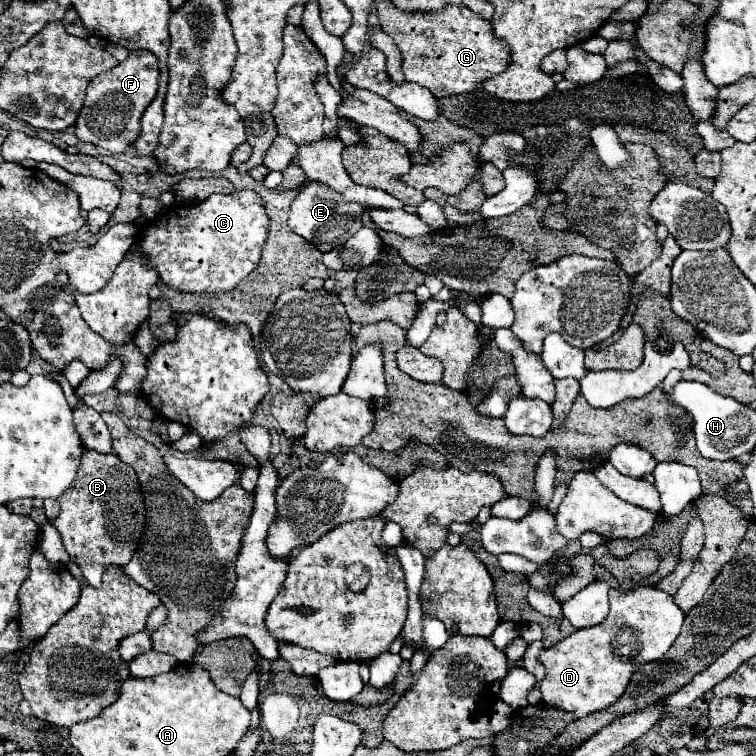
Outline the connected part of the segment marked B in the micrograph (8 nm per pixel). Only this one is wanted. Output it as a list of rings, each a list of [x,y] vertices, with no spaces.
[[[86,450],[70,490],[58,498],[58,504],[60,512],[50,524],[60,532],[70,560],[80,566],[90,586],[102,584],[102,572],[108,564],[130,562],[144,528],[144,498],[138,476],[128,464],[114,454]]]

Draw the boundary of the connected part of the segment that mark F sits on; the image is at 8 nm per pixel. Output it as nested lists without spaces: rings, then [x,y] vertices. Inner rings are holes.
[[[134,50],[116,68],[106,70],[90,80],[84,106],[74,124],[74,134],[80,142],[100,146],[108,152],[122,154],[138,140],[140,118],[146,106],[156,98],[158,90],[158,58],[148,50]]]

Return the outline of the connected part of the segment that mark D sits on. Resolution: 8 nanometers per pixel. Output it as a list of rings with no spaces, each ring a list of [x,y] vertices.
[[[640,586],[628,594],[610,590],[610,614],[602,624],[578,630],[538,654],[540,664],[546,668],[542,700],[552,708],[574,712],[576,718],[604,710],[624,694],[638,664],[654,662],[668,652],[682,622],[682,610],[670,594],[658,588]]]

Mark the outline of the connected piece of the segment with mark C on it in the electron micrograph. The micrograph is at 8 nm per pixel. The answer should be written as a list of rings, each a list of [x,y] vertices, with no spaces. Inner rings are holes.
[[[252,190],[234,194],[212,194],[196,206],[174,204],[166,214],[150,220],[136,246],[150,258],[160,280],[180,292],[226,292],[248,276],[260,260],[262,246],[268,238],[268,216],[262,198]]]

